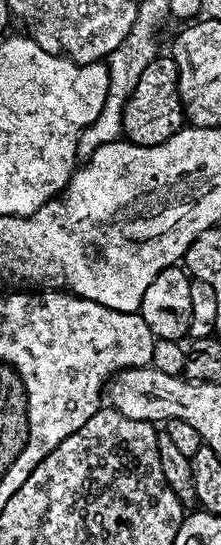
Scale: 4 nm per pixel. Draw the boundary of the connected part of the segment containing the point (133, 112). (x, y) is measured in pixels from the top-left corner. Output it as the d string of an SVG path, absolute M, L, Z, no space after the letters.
M158 55L140 75L123 109L122 137L133 145L159 145L183 128L182 100L178 94L178 68L173 56Z

